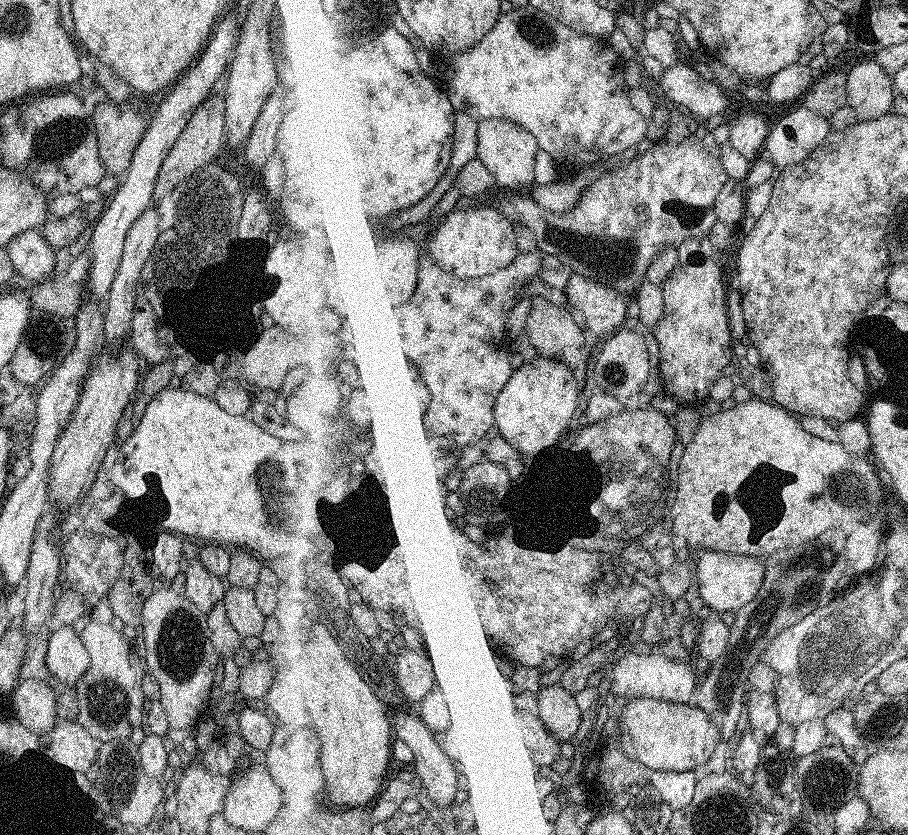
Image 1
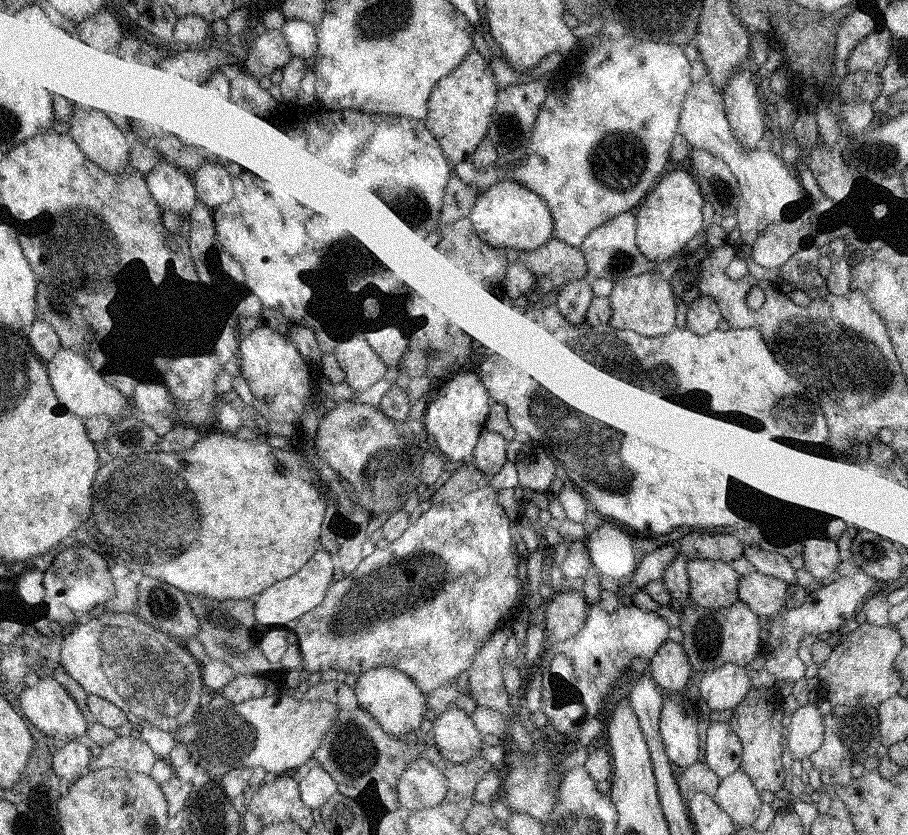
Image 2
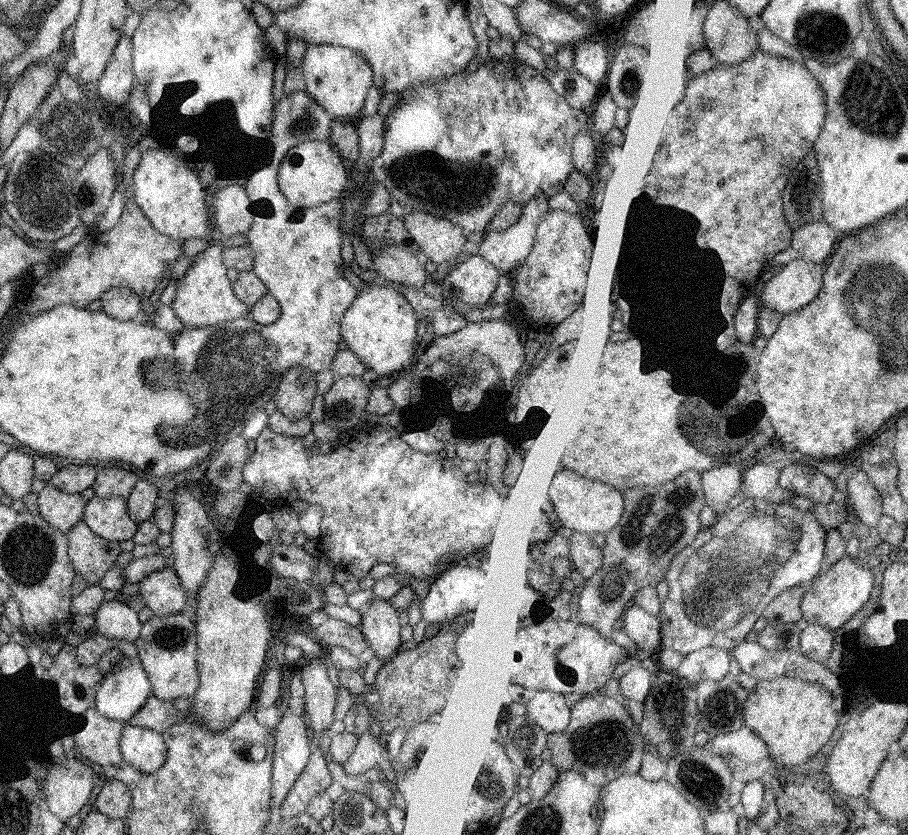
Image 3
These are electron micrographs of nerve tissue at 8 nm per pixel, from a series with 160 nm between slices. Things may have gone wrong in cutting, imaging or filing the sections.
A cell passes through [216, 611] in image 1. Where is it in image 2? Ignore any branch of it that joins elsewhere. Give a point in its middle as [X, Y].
[711, 638]

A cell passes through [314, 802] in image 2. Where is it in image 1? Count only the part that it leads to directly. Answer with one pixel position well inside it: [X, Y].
[678, 791]

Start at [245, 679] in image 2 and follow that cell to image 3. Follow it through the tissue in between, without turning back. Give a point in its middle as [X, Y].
[645, 630]

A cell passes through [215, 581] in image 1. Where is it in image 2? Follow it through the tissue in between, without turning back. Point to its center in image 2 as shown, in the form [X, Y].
[764, 596]

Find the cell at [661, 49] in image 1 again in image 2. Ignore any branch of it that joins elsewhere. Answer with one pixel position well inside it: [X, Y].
[270, 51]

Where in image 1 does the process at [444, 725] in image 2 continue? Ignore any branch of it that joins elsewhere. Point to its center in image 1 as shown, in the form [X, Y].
[560, 713]

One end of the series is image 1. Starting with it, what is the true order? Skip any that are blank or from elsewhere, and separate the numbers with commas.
1, 3, 2

